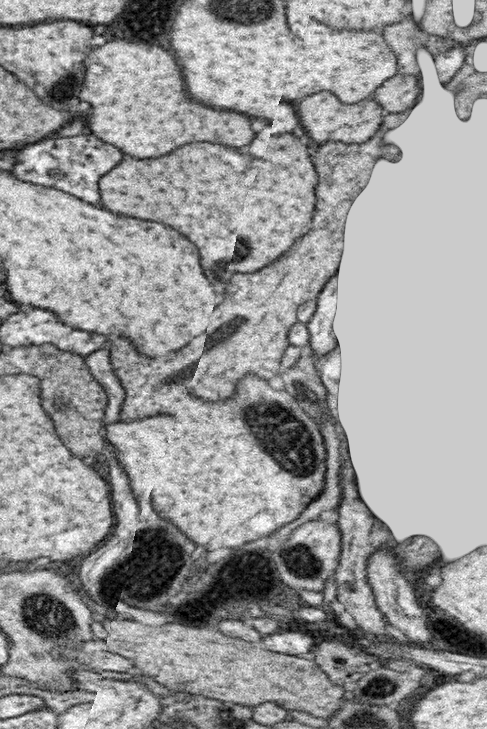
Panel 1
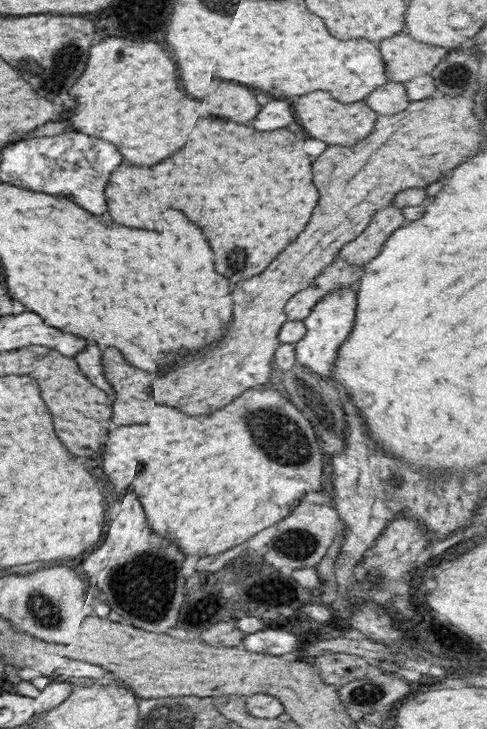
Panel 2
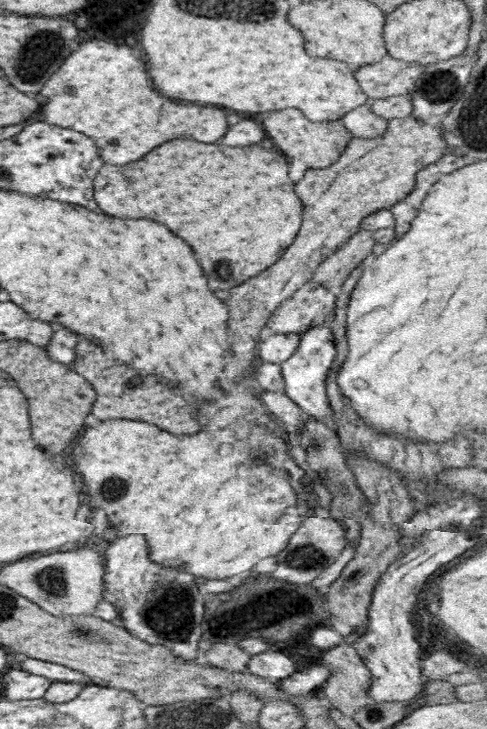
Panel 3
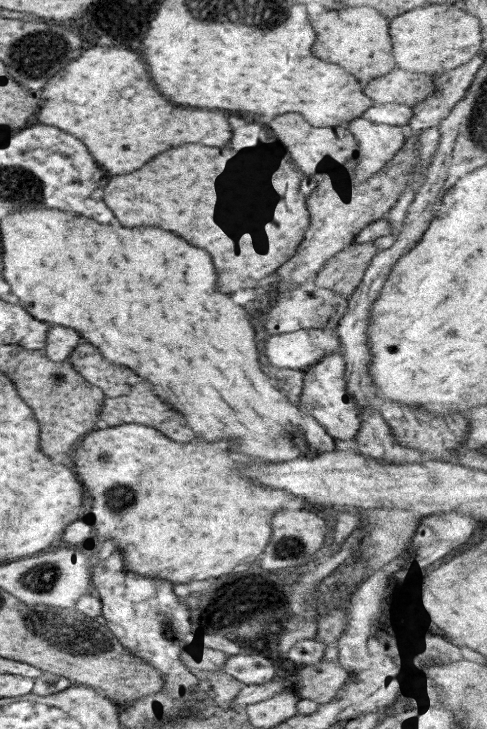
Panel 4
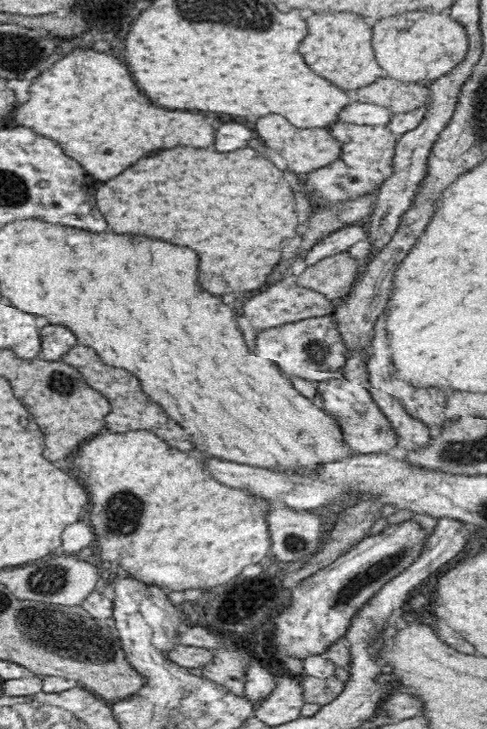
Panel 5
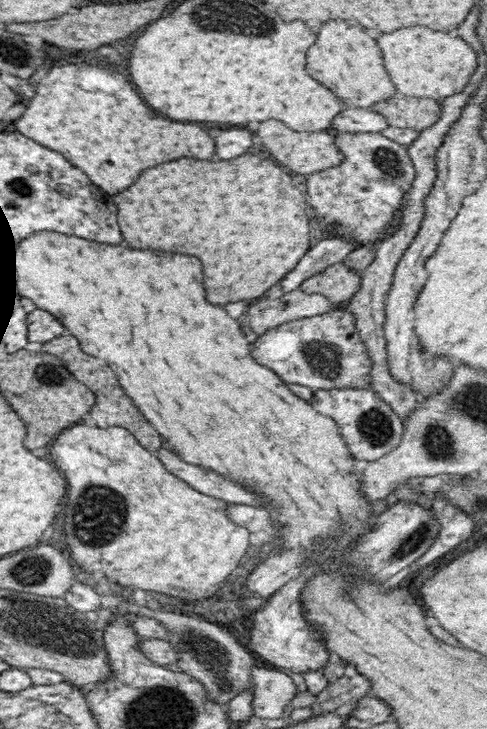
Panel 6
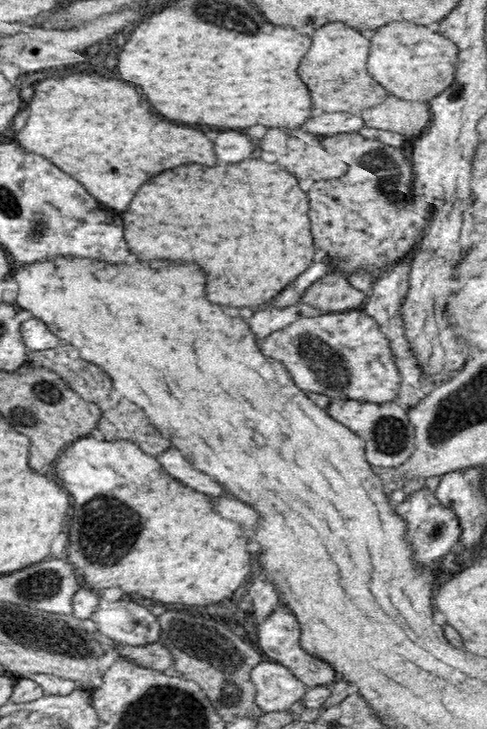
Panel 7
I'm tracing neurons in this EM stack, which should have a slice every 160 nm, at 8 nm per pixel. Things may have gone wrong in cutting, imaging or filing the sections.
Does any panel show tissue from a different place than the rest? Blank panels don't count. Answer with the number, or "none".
none

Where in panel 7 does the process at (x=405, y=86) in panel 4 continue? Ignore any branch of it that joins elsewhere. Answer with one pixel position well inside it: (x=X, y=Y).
(x=409, y=118)

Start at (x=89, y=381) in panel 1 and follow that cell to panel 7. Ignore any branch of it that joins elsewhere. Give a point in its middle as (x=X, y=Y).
(x=55, y=417)

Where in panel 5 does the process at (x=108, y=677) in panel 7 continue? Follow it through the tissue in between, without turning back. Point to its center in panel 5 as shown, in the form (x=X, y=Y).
(x=173, y=707)

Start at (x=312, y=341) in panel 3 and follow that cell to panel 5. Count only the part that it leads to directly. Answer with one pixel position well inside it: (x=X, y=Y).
(x=364, y=427)

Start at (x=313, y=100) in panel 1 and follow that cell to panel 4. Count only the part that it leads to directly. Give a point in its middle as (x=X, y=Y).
(x=314, y=150)

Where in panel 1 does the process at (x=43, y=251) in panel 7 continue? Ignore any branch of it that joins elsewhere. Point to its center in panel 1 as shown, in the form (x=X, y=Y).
(x=74, y=164)

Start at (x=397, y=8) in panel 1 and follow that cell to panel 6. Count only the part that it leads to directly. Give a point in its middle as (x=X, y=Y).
(x=345, y=60)

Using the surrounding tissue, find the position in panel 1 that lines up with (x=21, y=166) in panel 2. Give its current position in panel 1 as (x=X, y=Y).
(x=19, y=169)

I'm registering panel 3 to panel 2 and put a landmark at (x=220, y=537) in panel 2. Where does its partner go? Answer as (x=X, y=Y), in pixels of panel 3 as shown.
(x=234, y=554)

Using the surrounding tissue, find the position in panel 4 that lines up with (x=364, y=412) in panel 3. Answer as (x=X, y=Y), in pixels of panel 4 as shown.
(x=376, y=413)

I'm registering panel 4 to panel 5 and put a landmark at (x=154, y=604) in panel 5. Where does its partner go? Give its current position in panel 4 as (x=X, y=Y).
(x=144, y=602)

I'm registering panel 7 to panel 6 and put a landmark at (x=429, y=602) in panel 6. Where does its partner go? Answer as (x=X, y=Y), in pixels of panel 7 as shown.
(x=438, y=607)

